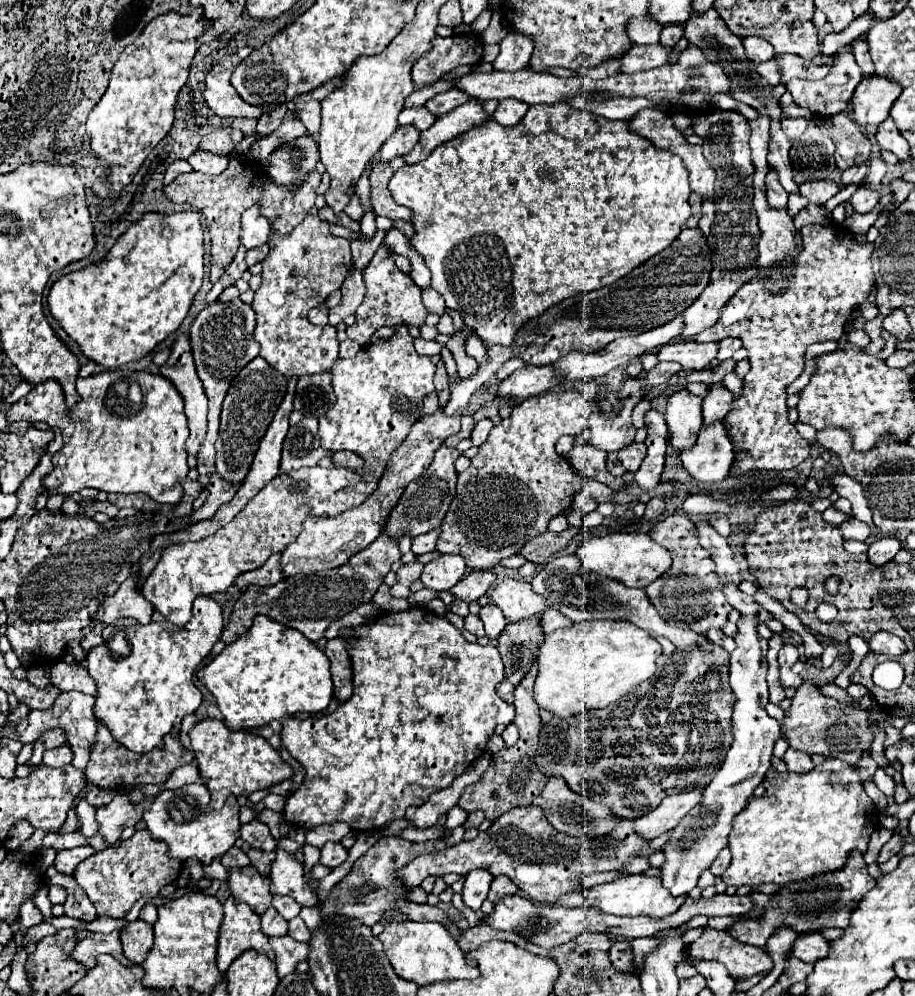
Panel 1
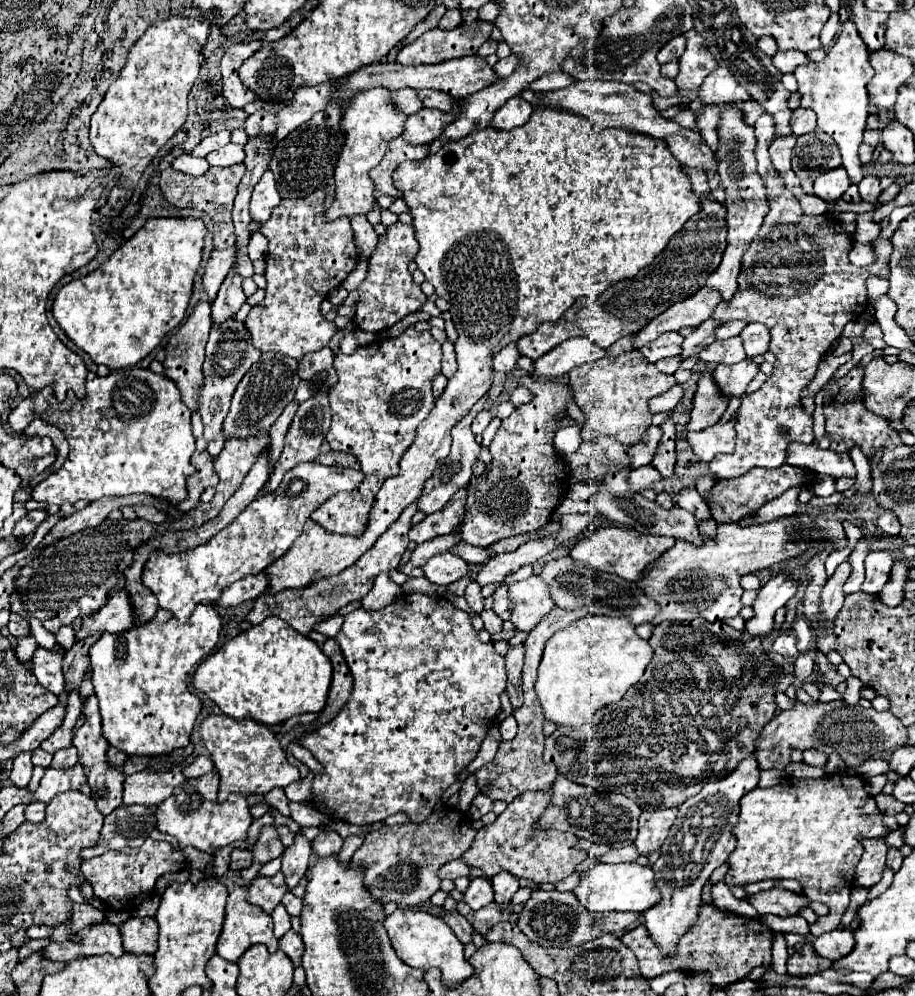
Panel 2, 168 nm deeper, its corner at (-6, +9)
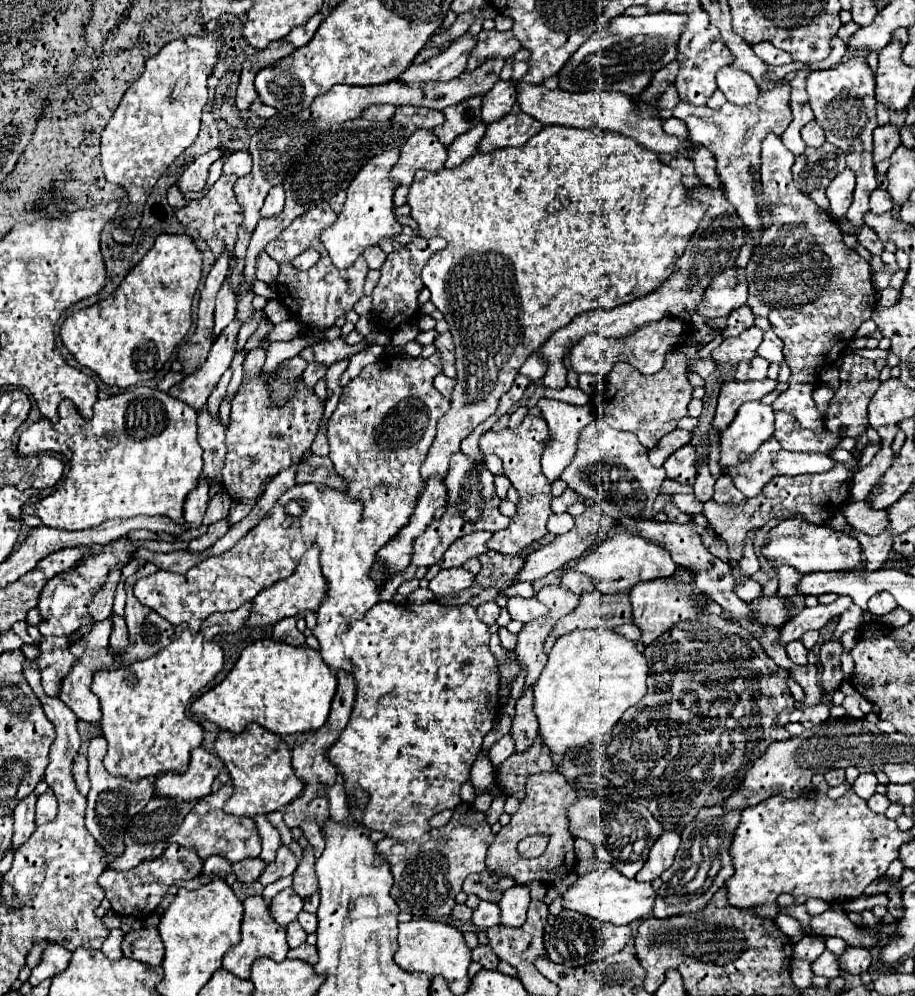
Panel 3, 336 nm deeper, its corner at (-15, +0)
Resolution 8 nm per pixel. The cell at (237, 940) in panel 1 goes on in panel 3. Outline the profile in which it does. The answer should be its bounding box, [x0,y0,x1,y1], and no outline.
[222,897,288,979]

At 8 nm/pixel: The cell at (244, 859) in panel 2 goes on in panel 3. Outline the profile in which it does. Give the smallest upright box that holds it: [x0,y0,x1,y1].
[232,857,266,883]

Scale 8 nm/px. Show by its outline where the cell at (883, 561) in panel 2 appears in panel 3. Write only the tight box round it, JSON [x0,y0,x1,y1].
[868,591,898,617]

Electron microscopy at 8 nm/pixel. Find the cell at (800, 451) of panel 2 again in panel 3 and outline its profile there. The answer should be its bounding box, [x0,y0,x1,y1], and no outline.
[724,437,836,497]

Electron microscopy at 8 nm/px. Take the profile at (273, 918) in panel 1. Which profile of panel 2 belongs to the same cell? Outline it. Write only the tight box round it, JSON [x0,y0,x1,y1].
[271,904,291,938]

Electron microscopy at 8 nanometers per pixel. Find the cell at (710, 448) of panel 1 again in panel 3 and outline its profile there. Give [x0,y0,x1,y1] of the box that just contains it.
[718,401,774,467]

